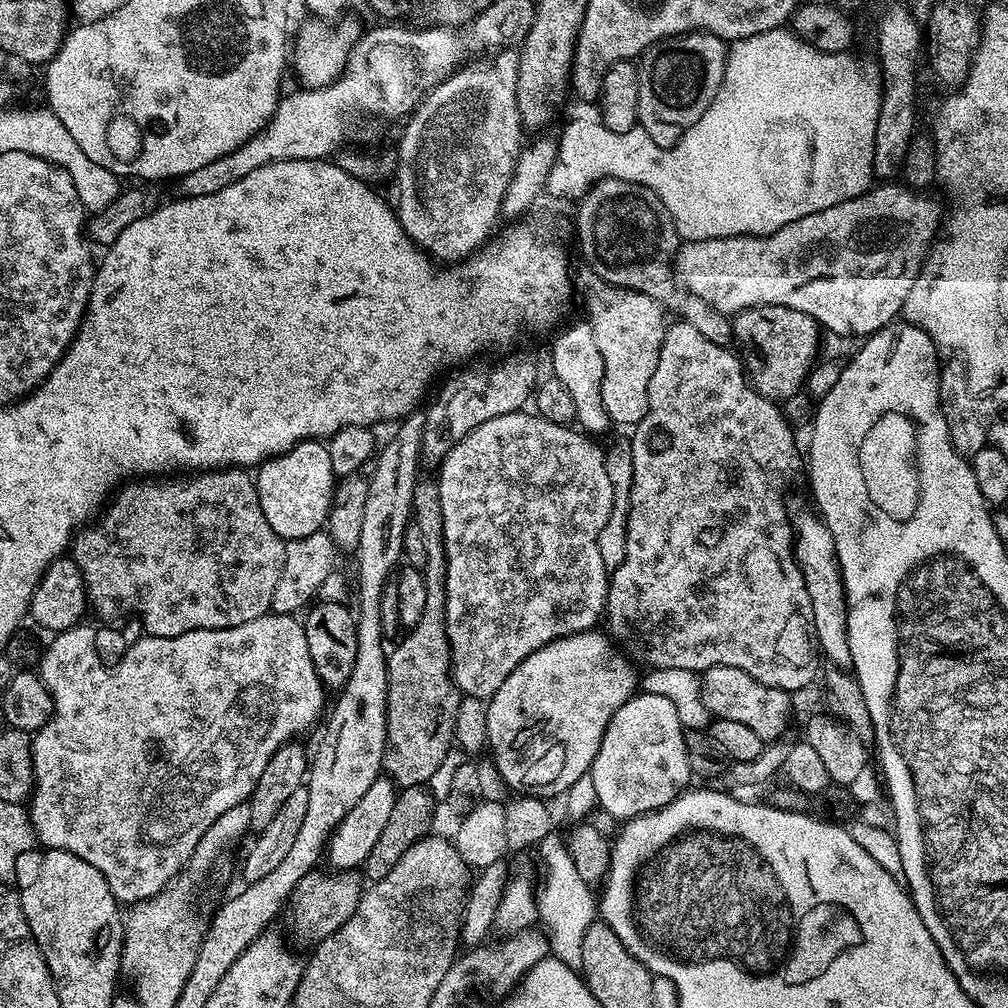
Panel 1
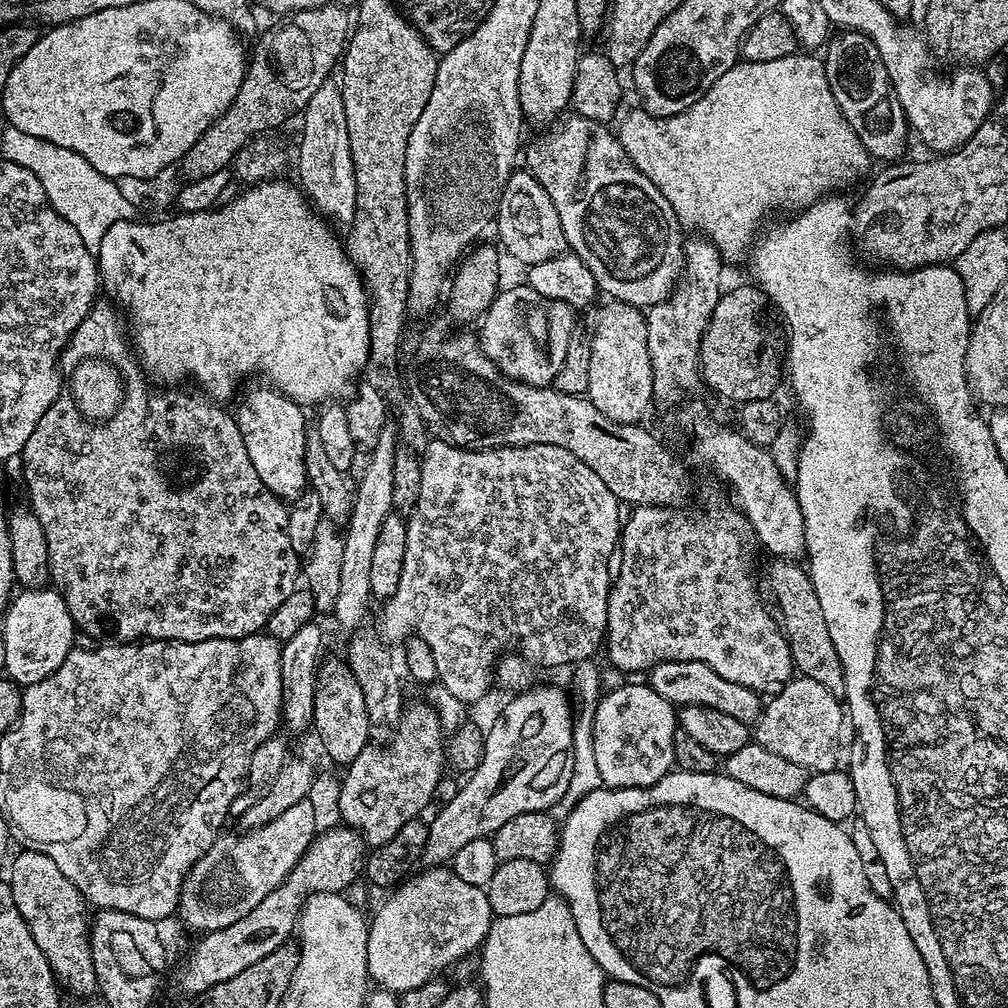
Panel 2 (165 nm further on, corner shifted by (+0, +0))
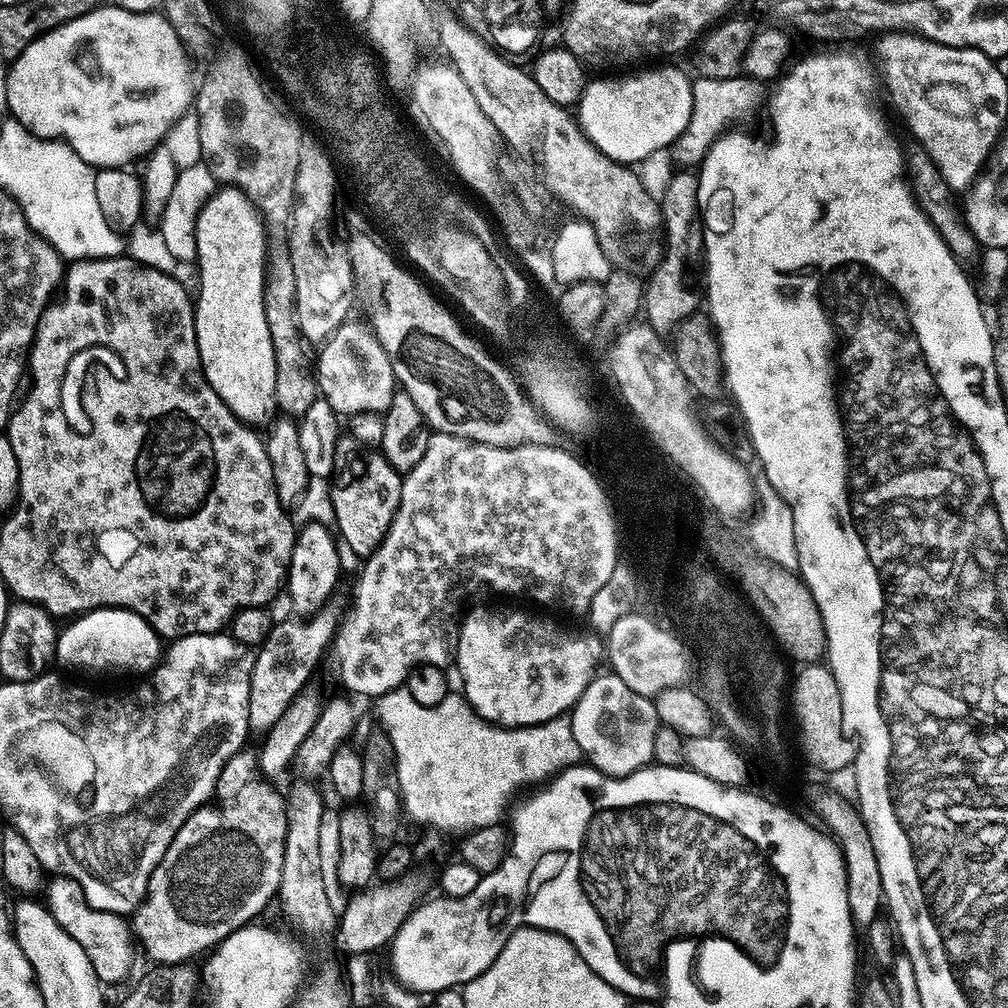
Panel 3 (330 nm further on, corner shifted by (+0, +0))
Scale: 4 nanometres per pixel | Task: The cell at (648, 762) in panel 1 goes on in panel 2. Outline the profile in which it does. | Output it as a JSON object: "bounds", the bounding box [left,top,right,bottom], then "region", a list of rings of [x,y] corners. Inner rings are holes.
{"bounds":[592,683,678,788],"region":[[[647,683],[624,684],[613,692],[605,691],[592,723],[594,755],[602,785],[609,788],[649,788],[675,765],[673,739],[678,727],[677,709]]]}

